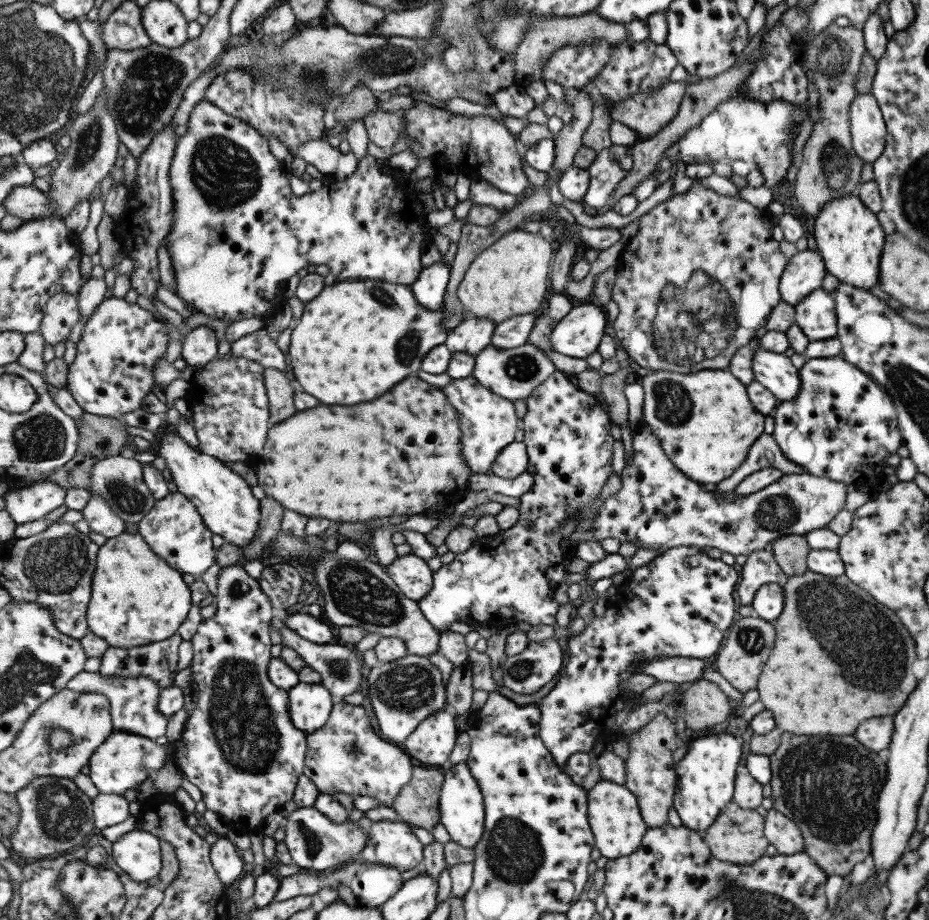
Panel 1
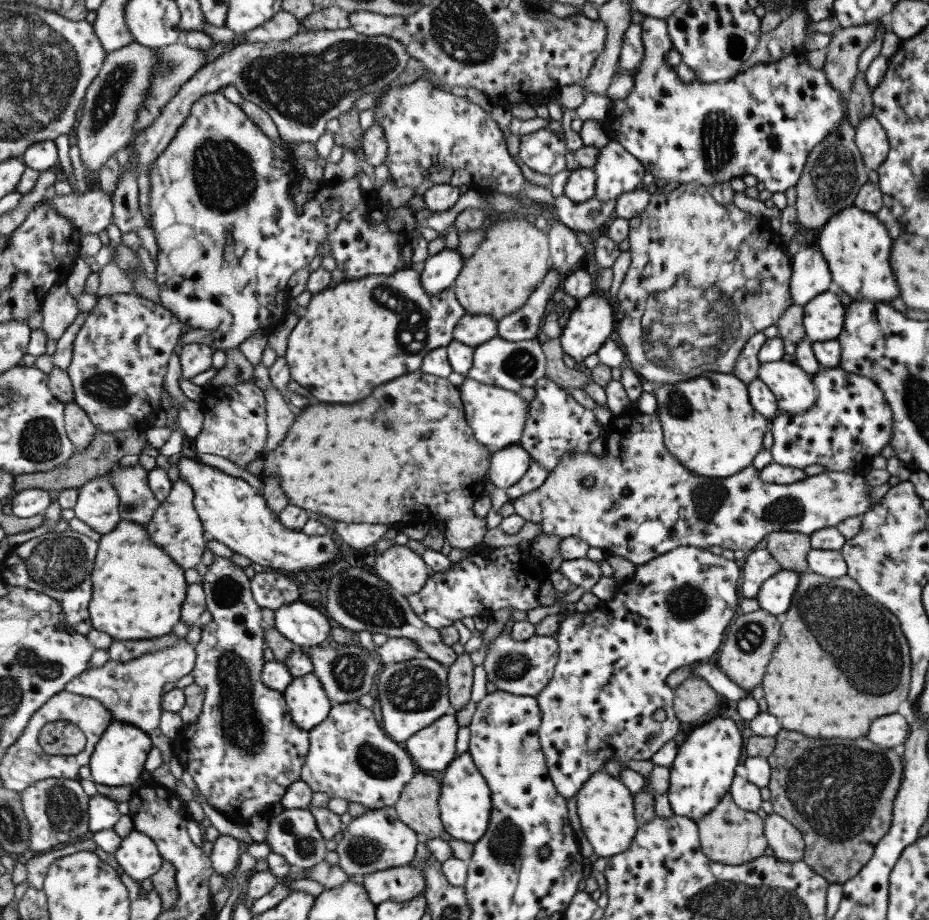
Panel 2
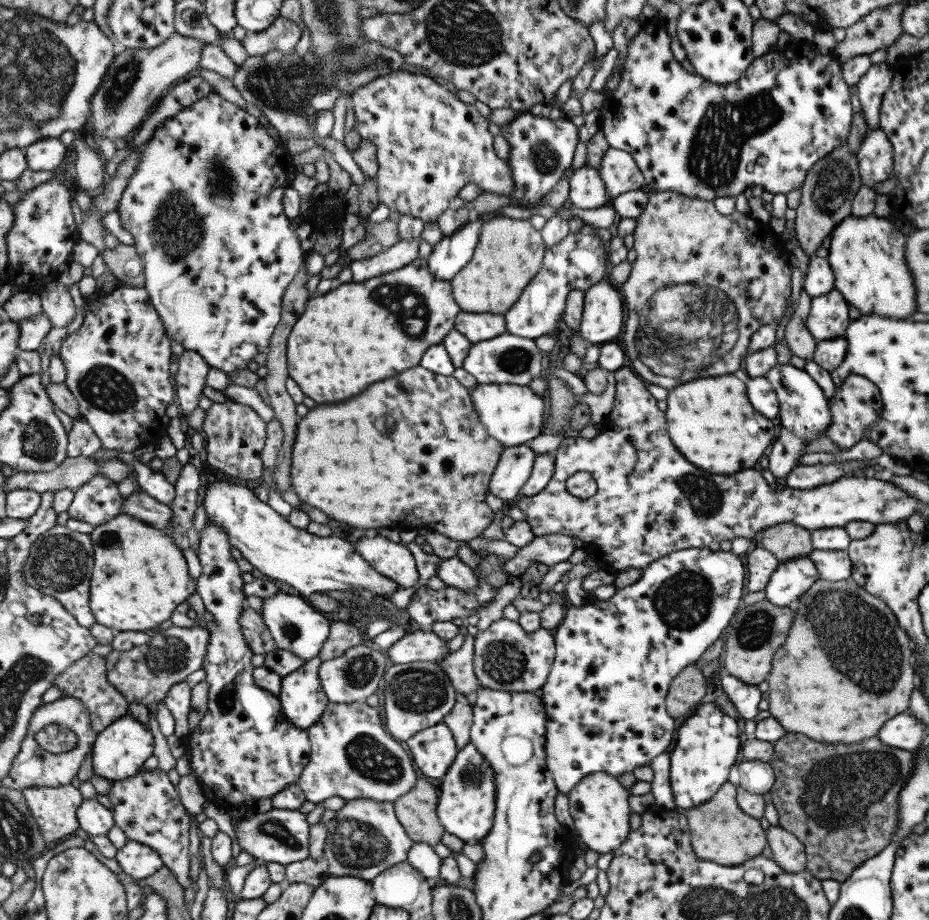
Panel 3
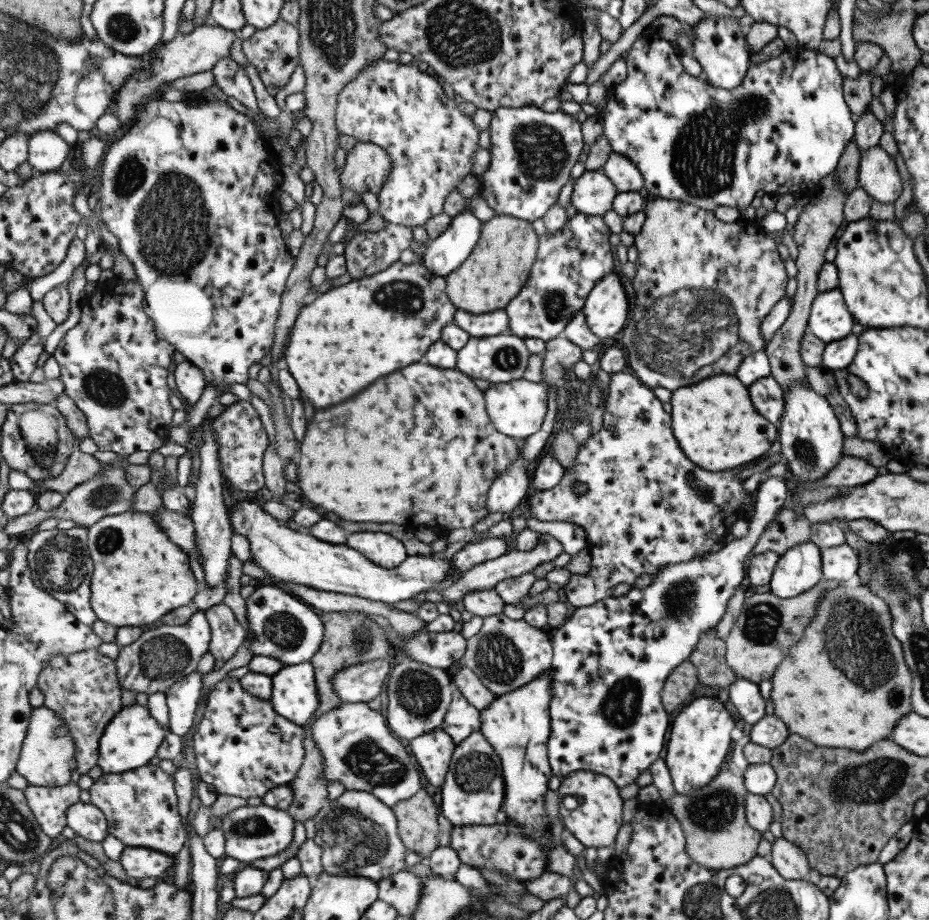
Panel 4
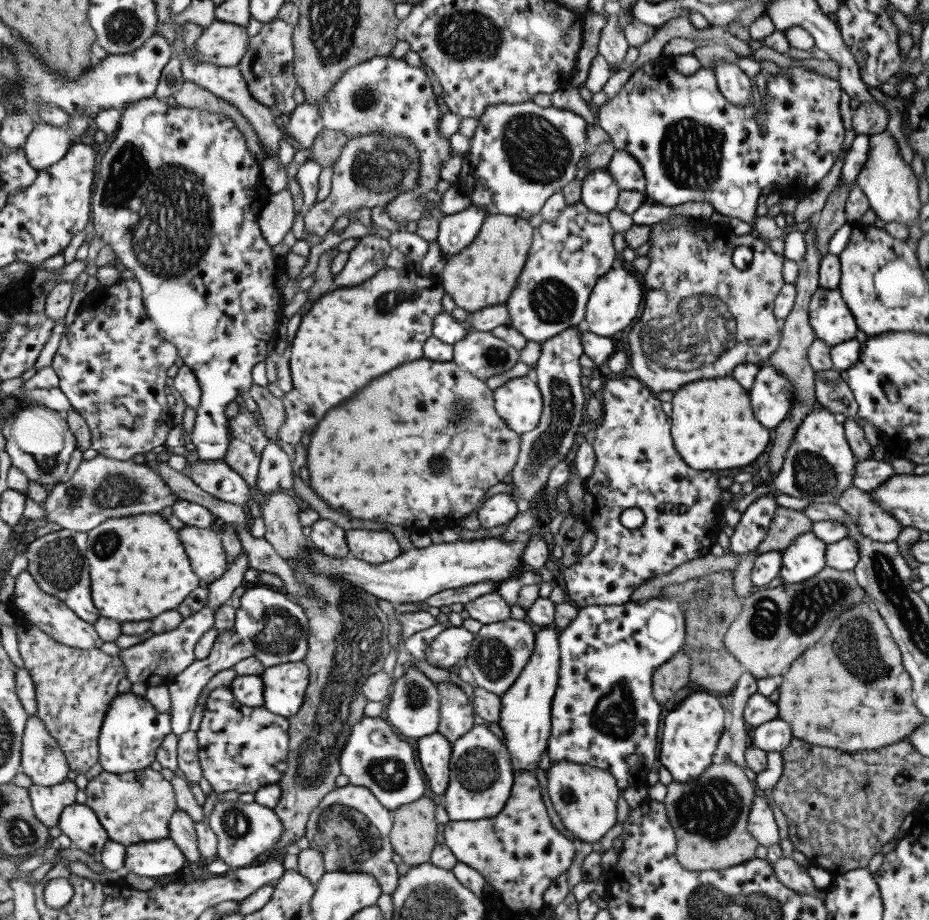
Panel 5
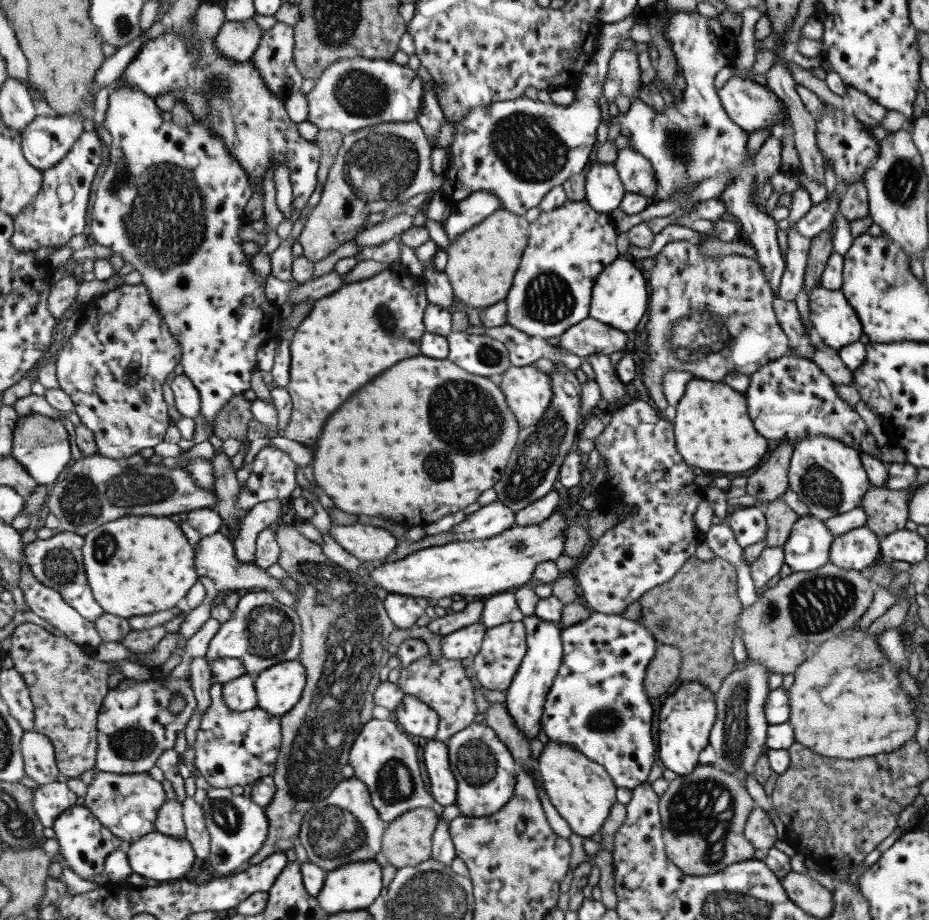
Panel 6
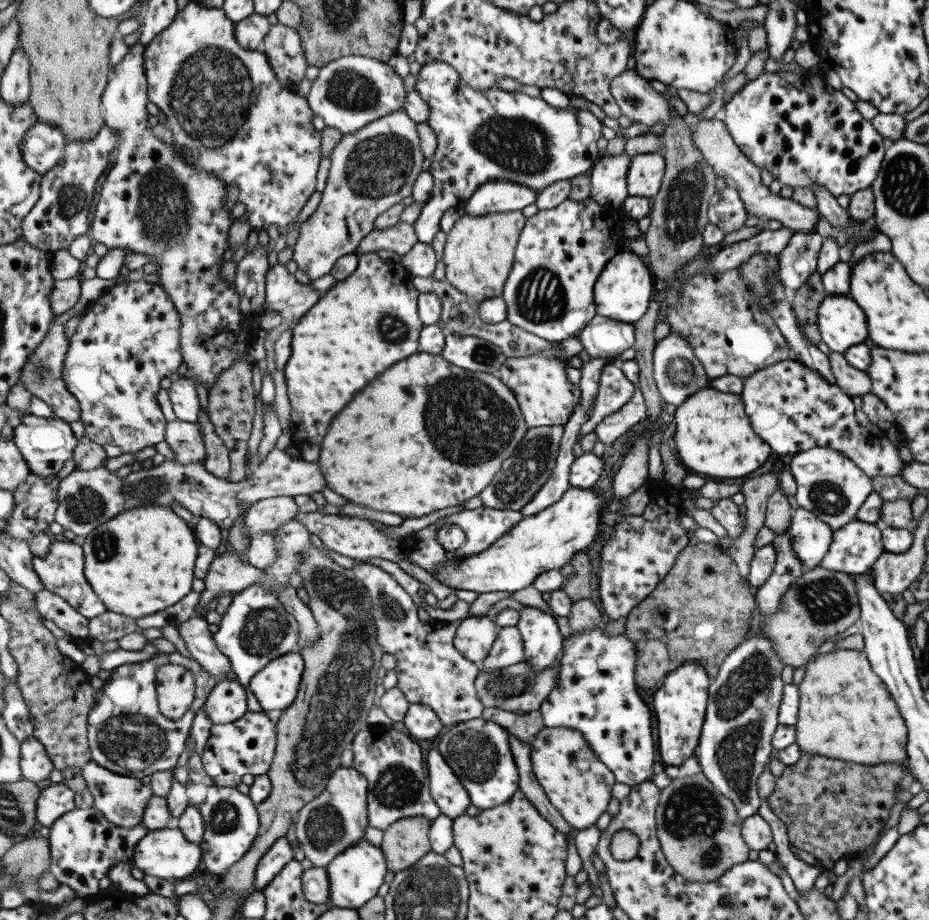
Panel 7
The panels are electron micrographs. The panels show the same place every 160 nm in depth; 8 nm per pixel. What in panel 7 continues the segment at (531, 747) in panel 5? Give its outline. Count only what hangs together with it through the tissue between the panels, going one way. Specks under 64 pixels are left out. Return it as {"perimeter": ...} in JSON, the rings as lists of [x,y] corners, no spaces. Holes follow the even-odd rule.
{"perimeter":[[[531,607],[520,612],[518,627],[524,636],[525,661],[534,666],[536,673],[540,673],[561,658],[566,639],[563,639],[555,616]]]}

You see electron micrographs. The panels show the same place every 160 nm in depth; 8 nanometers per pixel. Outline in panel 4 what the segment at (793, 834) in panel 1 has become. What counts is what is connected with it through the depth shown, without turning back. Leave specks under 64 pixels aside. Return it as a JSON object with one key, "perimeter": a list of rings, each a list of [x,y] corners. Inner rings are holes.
{"perimeter":[[[781,838],[771,844],[771,861],[773,869],[787,881],[805,880],[810,868],[806,856],[797,846]]]}

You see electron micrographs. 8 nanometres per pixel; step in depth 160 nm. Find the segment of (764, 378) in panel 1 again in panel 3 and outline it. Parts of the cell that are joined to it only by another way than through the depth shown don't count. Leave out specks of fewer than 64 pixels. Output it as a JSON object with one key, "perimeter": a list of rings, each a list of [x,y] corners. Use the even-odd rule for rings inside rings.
{"perimeter":[[[789,363],[785,365],[775,364],[773,369],[767,372],[765,378],[769,381],[778,403],[778,416],[776,421],[782,428],[786,428],[793,436],[804,438],[813,442],[822,436],[822,432],[830,425],[830,411],[826,397],[821,388],[802,369],[797,369]]]}

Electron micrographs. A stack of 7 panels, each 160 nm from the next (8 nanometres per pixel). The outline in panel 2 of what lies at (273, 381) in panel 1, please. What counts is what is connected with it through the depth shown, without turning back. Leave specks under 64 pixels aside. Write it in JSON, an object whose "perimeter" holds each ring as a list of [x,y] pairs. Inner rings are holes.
{"perimeter":[[[274,383],[267,385],[266,403],[268,410],[268,450],[275,450],[281,446],[281,443],[287,438],[288,432],[297,418],[295,410],[287,404],[285,395],[279,392]]]}

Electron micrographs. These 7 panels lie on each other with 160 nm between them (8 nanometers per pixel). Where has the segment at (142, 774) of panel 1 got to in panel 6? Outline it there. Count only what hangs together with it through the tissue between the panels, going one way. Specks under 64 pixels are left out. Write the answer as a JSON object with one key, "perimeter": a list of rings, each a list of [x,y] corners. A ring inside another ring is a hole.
{"perimeter":[[[211,617],[195,636],[190,638],[187,643],[183,662],[175,668],[172,673],[165,675],[154,674],[146,681],[124,678],[119,684],[109,691],[107,698],[104,700],[104,705],[101,707],[100,717],[98,718],[98,755],[96,758],[96,769],[99,771],[109,771],[117,774],[139,774],[149,772],[153,766],[157,764],[161,756],[168,750],[175,748],[180,732],[187,728],[195,708],[198,708],[198,700],[194,690],[191,687],[191,671],[192,660],[195,657],[206,657],[210,642],[213,637],[219,632],[222,622]],[[181,694],[185,698],[185,710],[181,714],[175,714],[169,710],[173,695]],[[135,728],[143,728],[147,732],[153,732],[155,740],[157,740],[157,748],[153,750],[151,756],[143,756],[141,760],[127,760],[123,756],[119,756],[113,750],[111,744],[111,736],[115,736],[115,732],[119,730],[135,730]]]}

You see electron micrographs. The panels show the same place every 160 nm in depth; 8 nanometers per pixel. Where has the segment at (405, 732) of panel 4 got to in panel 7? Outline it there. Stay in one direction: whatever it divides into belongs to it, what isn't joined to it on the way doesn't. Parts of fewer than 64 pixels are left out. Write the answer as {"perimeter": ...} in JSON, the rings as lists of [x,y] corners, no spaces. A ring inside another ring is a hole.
{"perimeter":[[[421,704],[410,705],[403,724],[410,736],[417,739],[435,738],[446,727],[435,710]]]}

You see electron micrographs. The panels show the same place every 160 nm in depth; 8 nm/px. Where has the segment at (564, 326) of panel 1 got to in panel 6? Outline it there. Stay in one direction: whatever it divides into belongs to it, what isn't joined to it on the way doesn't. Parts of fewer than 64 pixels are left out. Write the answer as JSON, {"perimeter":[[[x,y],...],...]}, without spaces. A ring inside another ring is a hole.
{"perimeter":[[[617,259],[611,262],[596,280],[591,316],[615,330],[632,331],[647,310],[647,285],[641,272],[629,260]]]}

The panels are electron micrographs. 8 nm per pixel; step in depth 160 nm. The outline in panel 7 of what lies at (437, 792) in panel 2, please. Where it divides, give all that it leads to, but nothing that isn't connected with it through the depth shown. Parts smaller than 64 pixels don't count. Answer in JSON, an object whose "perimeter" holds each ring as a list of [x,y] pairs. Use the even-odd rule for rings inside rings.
{"perimeter":[[[426,817],[403,818],[396,825],[392,825],[384,831],[382,840],[382,851],[388,859],[389,871],[397,874],[410,866],[416,865],[427,854],[432,853],[432,843],[430,842],[430,830],[433,820]]]}

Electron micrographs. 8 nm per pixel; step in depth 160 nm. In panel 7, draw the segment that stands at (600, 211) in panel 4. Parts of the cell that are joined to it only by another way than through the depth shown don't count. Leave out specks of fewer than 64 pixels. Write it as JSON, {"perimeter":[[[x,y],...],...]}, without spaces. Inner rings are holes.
{"perimeter":[[[624,152],[616,155],[603,153],[589,173],[592,180],[592,196],[602,206],[613,205],[619,209],[625,197],[626,172],[629,168],[630,156]]]}

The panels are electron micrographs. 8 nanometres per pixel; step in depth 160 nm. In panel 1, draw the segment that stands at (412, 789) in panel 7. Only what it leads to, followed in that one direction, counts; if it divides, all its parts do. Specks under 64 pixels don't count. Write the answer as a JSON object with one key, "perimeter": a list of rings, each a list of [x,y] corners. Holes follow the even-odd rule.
{"perimeter":[[[341,701],[334,705],[328,724],[317,732],[308,733],[308,757],[304,774],[323,793],[345,793],[370,796],[380,800],[383,807],[393,808],[401,789],[412,781],[412,755],[391,741],[383,740],[362,705]]]}

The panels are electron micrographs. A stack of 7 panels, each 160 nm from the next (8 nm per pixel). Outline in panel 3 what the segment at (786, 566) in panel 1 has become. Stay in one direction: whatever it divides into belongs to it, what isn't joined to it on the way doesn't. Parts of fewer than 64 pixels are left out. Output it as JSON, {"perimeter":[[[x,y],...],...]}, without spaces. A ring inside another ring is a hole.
{"perimeter":[[[780,522],[773,526],[768,526],[762,530],[759,547],[771,552],[777,560],[794,559],[799,555],[807,555],[812,549],[810,541],[810,531],[797,526],[792,522]]]}

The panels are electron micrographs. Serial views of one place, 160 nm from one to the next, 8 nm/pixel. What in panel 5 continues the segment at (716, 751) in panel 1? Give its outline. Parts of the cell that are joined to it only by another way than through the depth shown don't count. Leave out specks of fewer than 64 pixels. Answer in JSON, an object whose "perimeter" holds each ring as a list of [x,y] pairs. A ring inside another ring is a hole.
{"perimeter":[[[693,691],[684,697],[665,718],[661,728],[660,761],[675,782],[697,778],[711,764],[717,740],[727,724],[718,695]]]}

